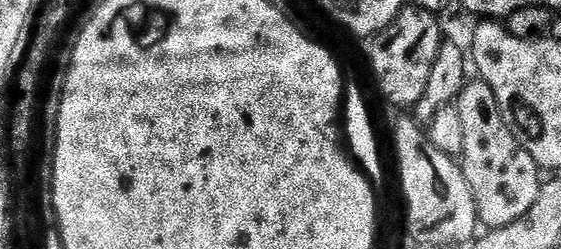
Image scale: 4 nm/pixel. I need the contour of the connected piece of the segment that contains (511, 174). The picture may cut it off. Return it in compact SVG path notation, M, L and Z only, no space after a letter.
M479 77L473 80L473 83L472 80L465 82L455 101L463 126L464 176L470 185L470 193L474 193L477 220L483 226L485 223L488 229L505 227L530 213L530 205L538 201L542 171L506 125L502 109L498 109L498 97L494 97L494 89Z

